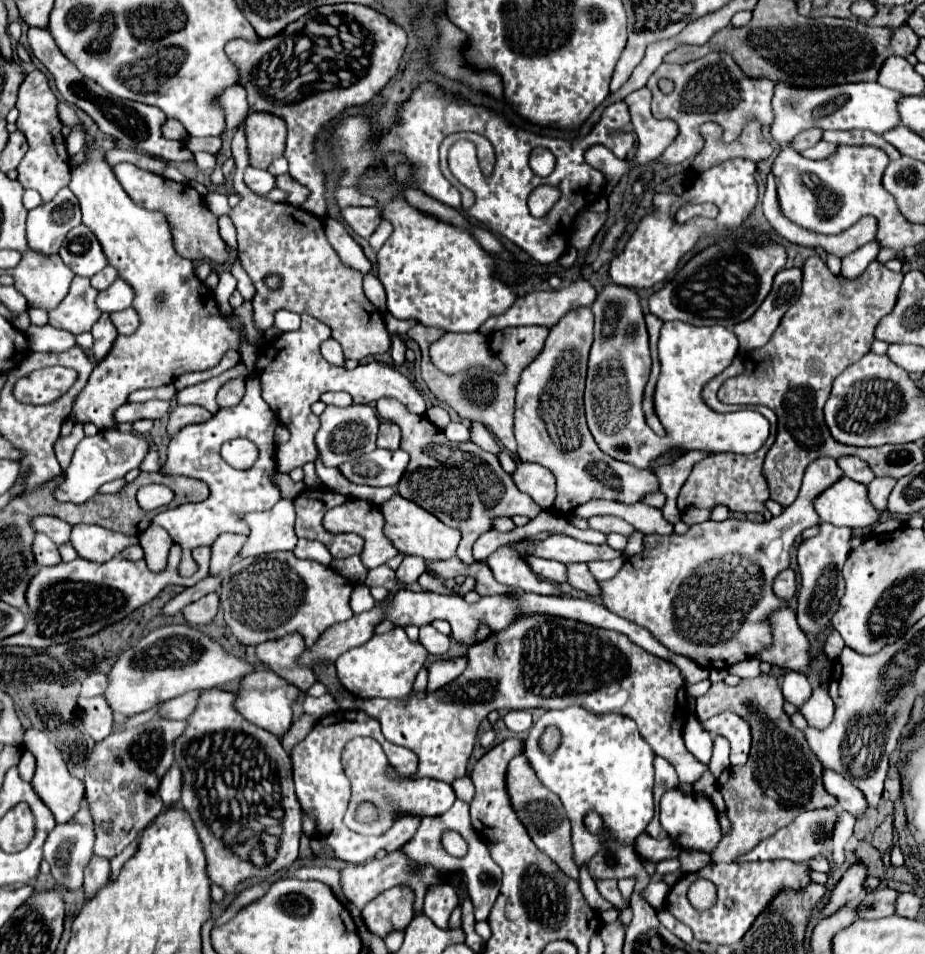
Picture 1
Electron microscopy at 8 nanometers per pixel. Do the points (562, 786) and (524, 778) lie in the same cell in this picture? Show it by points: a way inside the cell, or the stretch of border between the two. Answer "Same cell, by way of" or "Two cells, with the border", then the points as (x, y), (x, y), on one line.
Two cells, with the border (523, 754), (528, 758), (531, 768), (534, 768), (537, 778), (562, 800), (571, 823), (574, 861), (578, 864)

